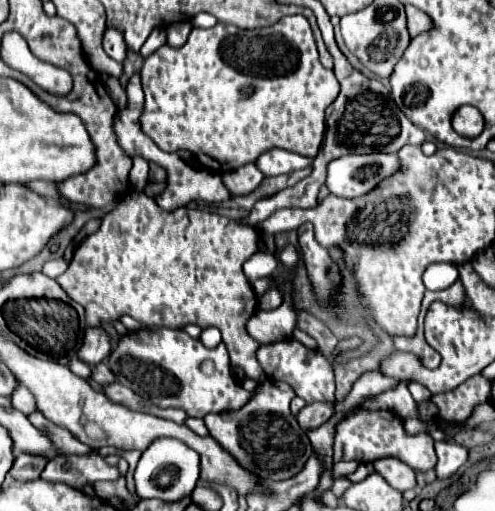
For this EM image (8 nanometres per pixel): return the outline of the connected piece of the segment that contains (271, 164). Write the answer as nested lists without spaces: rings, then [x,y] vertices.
[[[272,148],[266,154],[262,154],[254,164],[264,176],[280,176],[280,174],[294,172],[295,164],[298,168],[308,168],[312,160],[306,160],[306,156],[298,156],[290,150]]]

